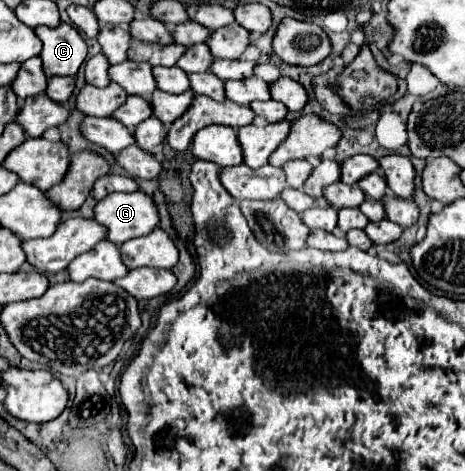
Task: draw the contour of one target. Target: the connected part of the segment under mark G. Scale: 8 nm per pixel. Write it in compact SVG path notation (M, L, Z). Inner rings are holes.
M113 192L97 202L95 220L105 224L107 238L123 244L137 236L147 236L159 226L159 210L153 196L137 192Z

